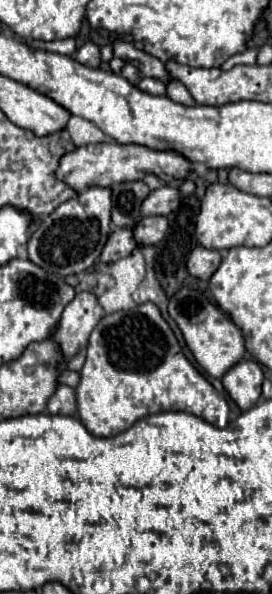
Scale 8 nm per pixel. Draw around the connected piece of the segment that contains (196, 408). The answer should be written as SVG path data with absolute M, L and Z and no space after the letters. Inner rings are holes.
M142 303L130 311L116 311L106 315L90 335L86 349L86 363L80 369L80 383L76 387L78 417L82 425L96 437L112 437L126 431L134 421L162 411L184 411L204 421L226 427L229 423L230 408L224 399L206 379L196 371L196 367L184 357L182 347L172 333L170 325L162 319L160 309L154 303Z

